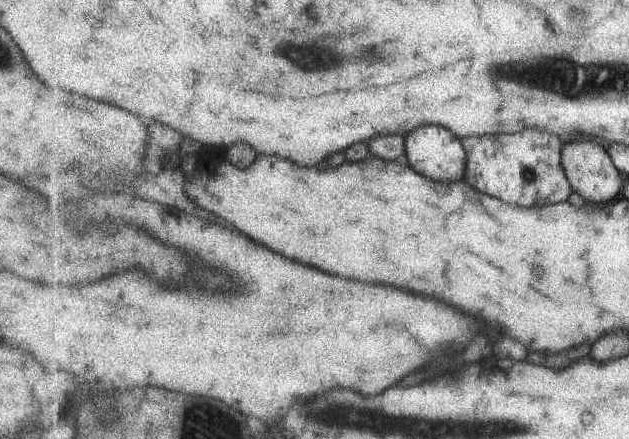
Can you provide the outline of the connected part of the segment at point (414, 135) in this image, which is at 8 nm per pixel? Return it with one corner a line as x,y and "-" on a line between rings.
421,125
405,137
407,157
412,167
436,181
464,181
468,165
468,151
453,131
441,125

